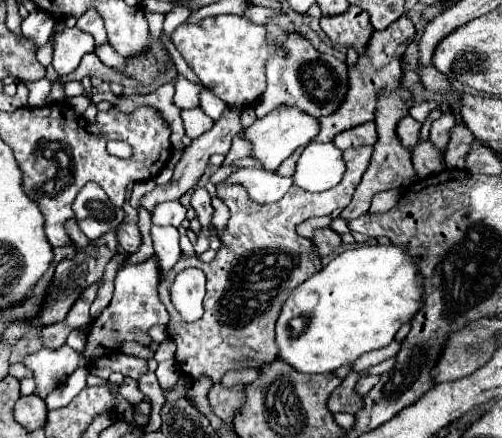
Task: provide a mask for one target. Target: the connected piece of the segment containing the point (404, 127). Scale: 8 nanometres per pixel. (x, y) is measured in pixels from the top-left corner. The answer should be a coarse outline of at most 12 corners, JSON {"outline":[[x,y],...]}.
{"outline":[[399,122],[397,136],[403,146],[419,142],[419,122]]}

